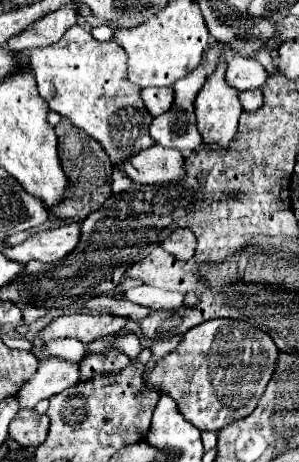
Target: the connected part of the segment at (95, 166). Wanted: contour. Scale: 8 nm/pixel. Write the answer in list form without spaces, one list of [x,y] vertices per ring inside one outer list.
[[[62,117],[62,121],[56,125],[56,135],[58,135],[58,151],[60,151],[60,161],[62,167],[70,179],[68,191],[66,191],[66,201],[56,205],[52,213],[60,219],[84,219],[90,215],[94,209],[98,209],[110,195],[112,195],[112,163],[108,155],[104,153],[102,145],[82,129],[78,129],[68,117]]]

